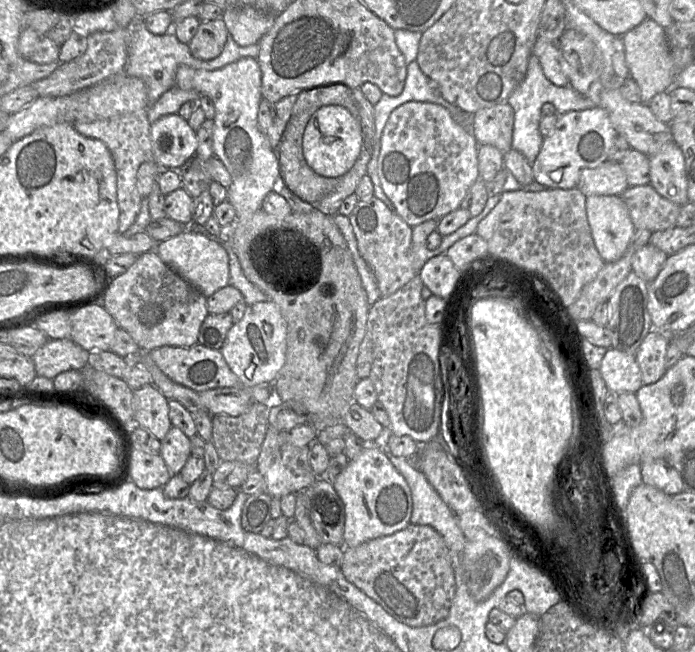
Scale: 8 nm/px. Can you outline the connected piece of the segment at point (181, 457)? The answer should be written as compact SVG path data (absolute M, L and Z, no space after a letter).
M171 426L160 441L160 456L172 475L179 474L191 456L190 439L177 427Z

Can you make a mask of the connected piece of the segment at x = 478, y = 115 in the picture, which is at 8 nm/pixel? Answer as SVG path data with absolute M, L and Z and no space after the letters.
M501 103L475 112L471 116L471 133L479 145L492 145L504 154L512 148L513 123L513 108Z

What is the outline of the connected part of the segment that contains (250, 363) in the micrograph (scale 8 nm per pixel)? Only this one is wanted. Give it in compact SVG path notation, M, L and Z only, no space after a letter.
M268 300L246 307L242 319L229 329L220 349L227 365L244 387L272 383L286 360L287 323L278 306Z

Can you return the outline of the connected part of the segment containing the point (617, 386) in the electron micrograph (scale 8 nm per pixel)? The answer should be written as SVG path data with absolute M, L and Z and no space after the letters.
M608 348L599 370L611 393L636 393L643 385L635 354Z

